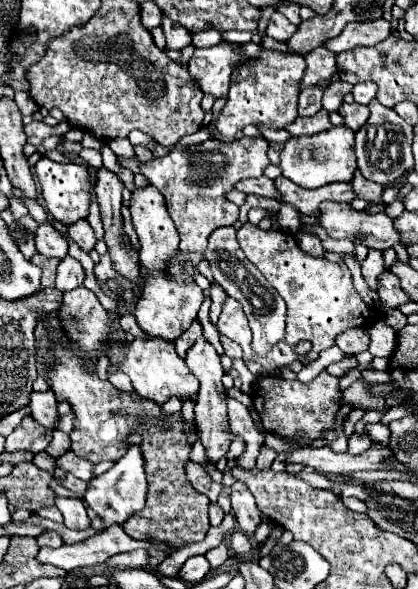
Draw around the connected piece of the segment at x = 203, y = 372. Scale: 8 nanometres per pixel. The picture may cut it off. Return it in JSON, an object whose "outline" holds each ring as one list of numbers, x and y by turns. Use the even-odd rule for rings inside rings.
{"outline":[[198,338,194,342,194,346,188,350,184,360,186,360,186,366,190,368,190,372,200,380,200,392,196,396,196,408,194,408,198,438,200,438,202,446,206,448,206,462,216,464,228,452,228,446,232,442,228,416,226,416,226,402,224,402,226,400,224,386,222,386,224,370,220,366,220,356,218,356,216,348,206,338]]}

